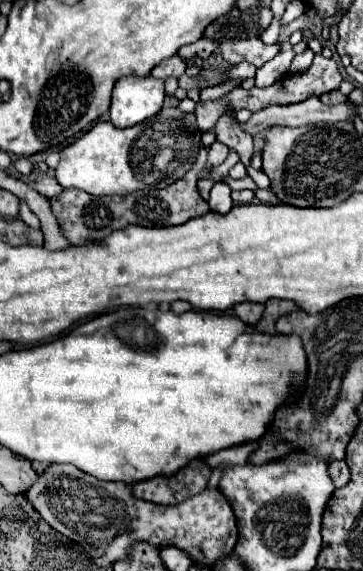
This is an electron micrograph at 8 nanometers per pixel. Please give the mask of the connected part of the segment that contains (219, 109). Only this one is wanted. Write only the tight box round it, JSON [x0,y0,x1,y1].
[195,101,227,133]

